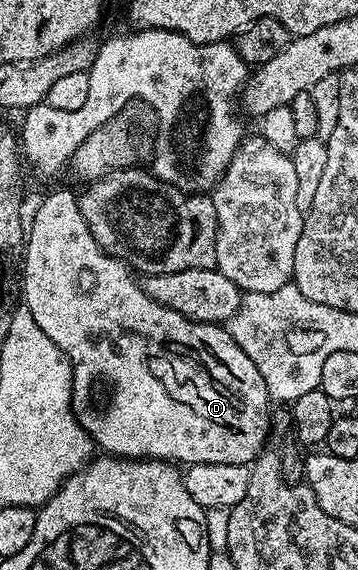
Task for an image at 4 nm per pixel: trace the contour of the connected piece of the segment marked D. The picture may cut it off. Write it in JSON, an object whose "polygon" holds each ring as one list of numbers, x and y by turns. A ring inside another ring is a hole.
{"polygon":[[58,188,55,192,50,192,38,204,38,209,34,212,34,217,29,217,28,220,28,235,24,240,24,253,26,257,22,260,22,296,24,299,24,306,32,314,32,318,36,318,36,326,40,326,40,330,44,330,44,334,48,334,48,338,52,338,52,342,56,342,56,346,60,346,60,350,64,350,64,354,68,358,68,362,72,366,72,402,71,408,76,410,78,423,81,424,82,429,89,434,91,440,103,453,112,456,121,456,124,460,169,460,177,462,182,466,189,466,192,464,253,464,257,456,262,455,266,444,266,415,270,412,272,401,266,387,264,386,264,378,260,378,260,370,256,370,256,362,252,362,252,358,248,358,248,354,244,354,244,350,240,350,240,346,236,346,236,342,230,336,229,331,221,324,202,324,198,320,187,320,184,314,176,314,176,310,168,310,168,306,160,306,160,302,156,302,148,296,142,289,141,283,136,279,135,273,132,271,129,264,125,264,123,260,117,260,115,256,110,256,101,246,96,242,96,238,92,238,92,234,88,230,88,222,84,222,82,212,78,209,78,196,75,193,70,193,66,188]]}

